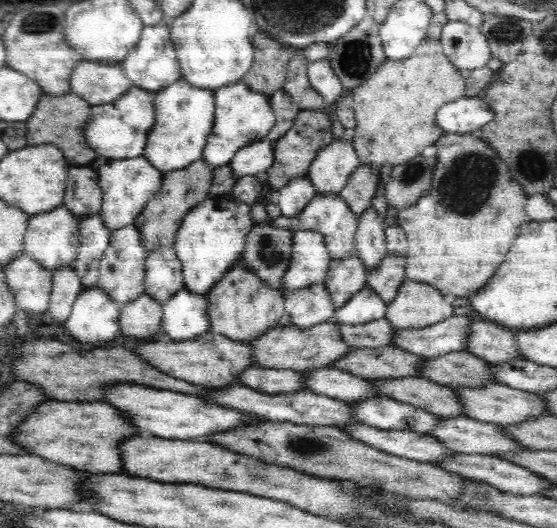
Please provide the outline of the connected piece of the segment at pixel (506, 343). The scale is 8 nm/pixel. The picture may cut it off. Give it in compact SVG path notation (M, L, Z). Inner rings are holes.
M490 320L469 321L466 342L467 351L490 365L500 365L512 358L523 358L515 349L510 329Z

